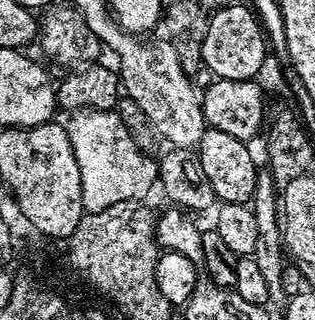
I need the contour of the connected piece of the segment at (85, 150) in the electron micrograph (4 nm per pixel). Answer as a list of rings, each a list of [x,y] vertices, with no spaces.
[[[86,109],[72,114],[67,121],[71,147],[79,163],[83,183],[83,207],[86,213],[98,213],[120,201],[139,201],[148,198],[153,185],[159,181],[156,160],[141,154],[135,138],[121,122],[120,112],[108,109]]]

